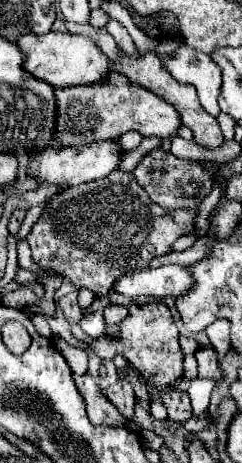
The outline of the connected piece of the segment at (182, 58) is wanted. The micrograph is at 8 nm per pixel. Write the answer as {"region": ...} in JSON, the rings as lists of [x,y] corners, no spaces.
{"region":[[[182,45],[174,55],[160,59],[164,69],[180,83],[192,83],[198,91],[202,107],[212,115],[218,117],[218,95],[220,95],[220,69],[210,61],[210,57],[198,49]]]}

